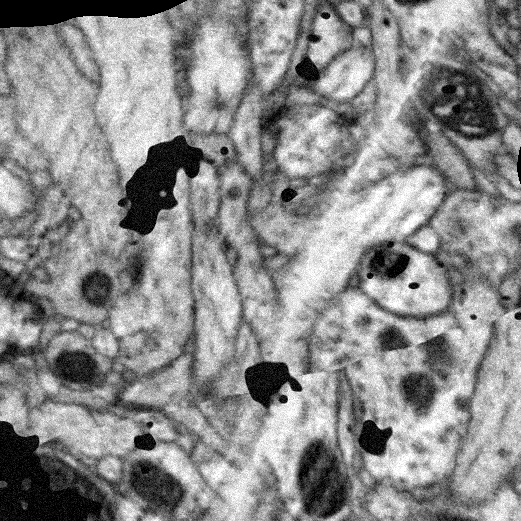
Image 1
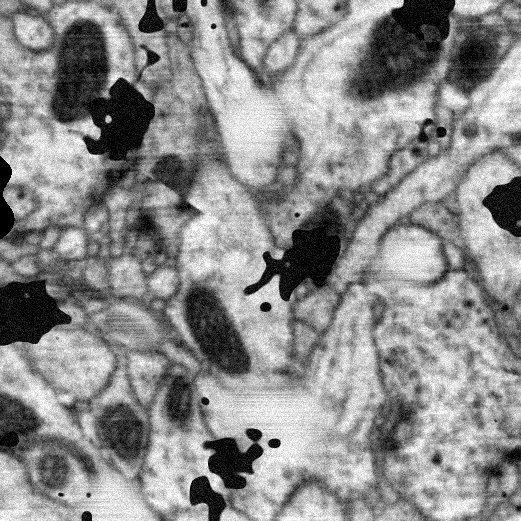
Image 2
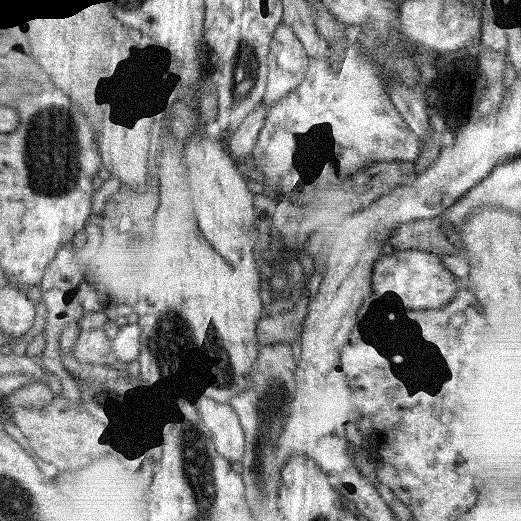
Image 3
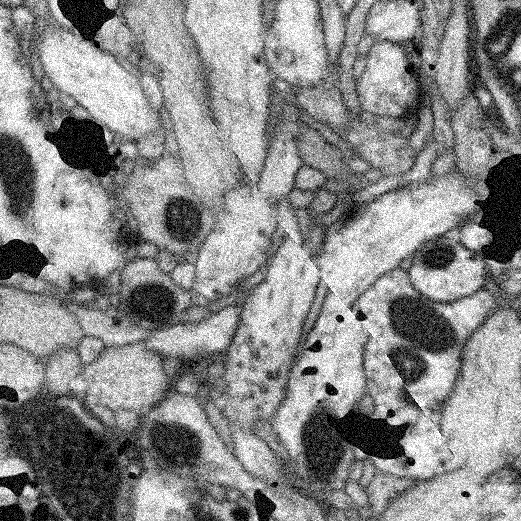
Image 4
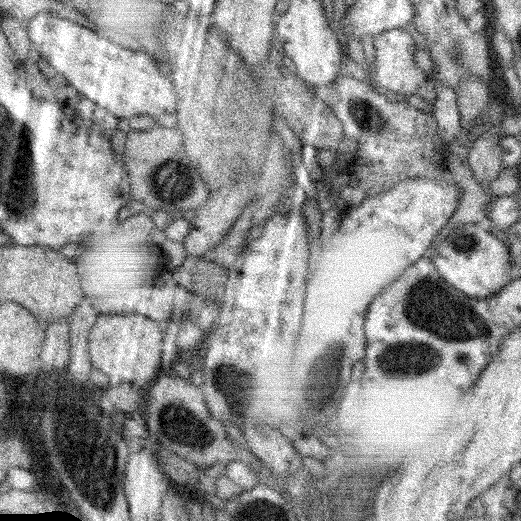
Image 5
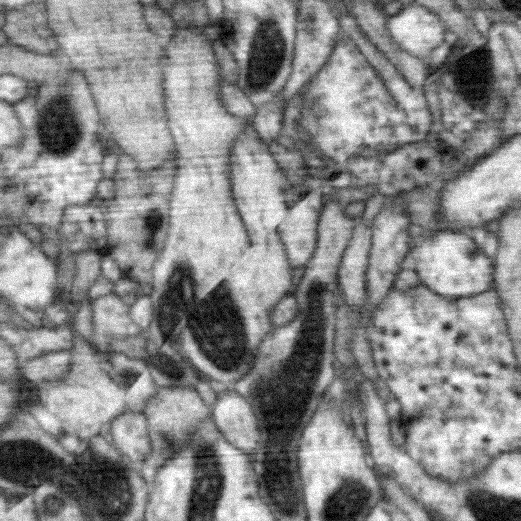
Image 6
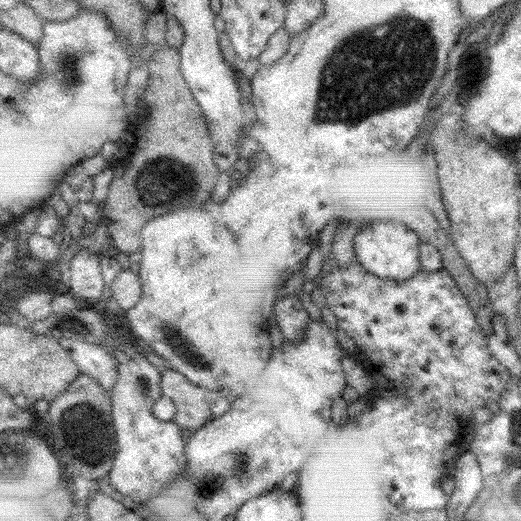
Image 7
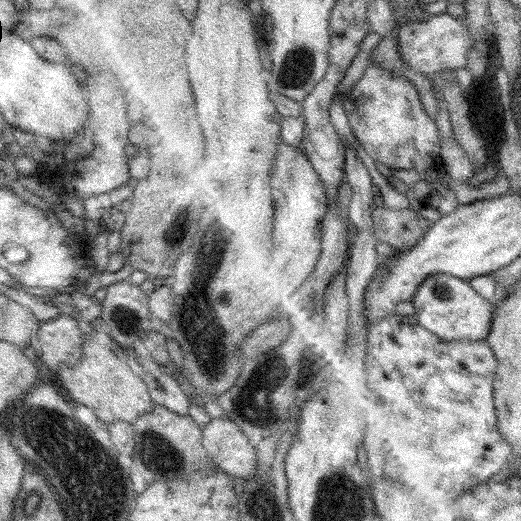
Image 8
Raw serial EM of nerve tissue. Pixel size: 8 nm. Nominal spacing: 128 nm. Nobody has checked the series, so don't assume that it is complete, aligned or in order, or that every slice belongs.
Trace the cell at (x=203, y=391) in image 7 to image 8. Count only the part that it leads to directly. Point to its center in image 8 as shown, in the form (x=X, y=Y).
(x=225, y=441)

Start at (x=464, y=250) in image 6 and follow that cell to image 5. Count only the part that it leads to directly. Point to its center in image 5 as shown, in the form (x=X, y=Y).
(x=477, y=262)

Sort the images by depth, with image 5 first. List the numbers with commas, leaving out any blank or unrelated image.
5, 4, 1, 8, 6, 3, 2, 7

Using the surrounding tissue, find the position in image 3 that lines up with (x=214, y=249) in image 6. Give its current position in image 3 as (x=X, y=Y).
(x=193, y=274)

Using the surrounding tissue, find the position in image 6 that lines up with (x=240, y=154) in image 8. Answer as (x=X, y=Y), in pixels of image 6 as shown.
(x=212, y=177)

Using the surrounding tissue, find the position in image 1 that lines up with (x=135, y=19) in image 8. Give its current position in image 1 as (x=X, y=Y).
(x=36, y=87)

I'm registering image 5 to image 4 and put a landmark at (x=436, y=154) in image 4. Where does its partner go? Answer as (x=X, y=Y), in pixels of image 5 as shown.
(x=452, y=133)

